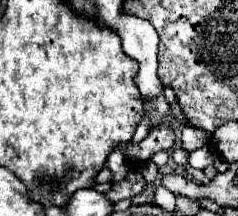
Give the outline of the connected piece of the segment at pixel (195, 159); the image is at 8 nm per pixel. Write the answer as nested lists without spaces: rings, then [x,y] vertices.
[[[208,145],[192,152],[189,156],[189,165],[195,169],[203,170],[207,165],[213,164],[217,155],[211,151]]]

